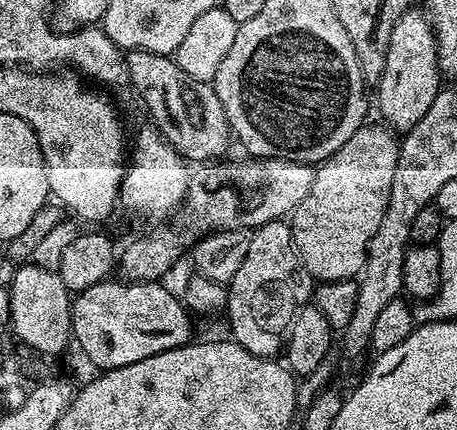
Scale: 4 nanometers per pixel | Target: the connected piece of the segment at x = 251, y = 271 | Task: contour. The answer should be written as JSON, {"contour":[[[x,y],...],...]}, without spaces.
{"contour":[[[279,220],[257,227],[249,235],[248,252],[236,276],[225,287],[224,313],[230,321],[229,337],[252,356],[277,359],[284,350],[284,335],[294,315],[311,301],[316,289],[294,246],[289,221]]]}

